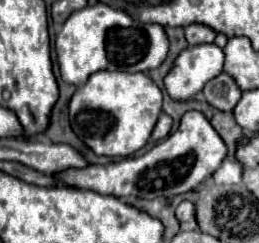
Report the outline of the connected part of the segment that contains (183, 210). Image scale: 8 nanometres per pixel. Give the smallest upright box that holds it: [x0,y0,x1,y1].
[175,200,195,226]

